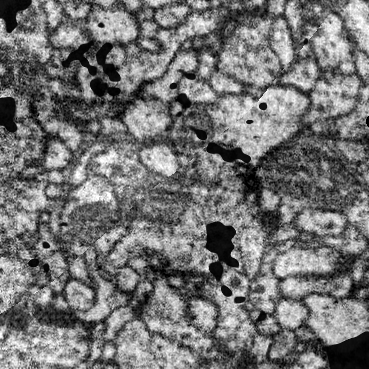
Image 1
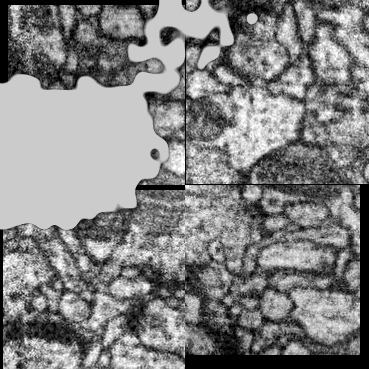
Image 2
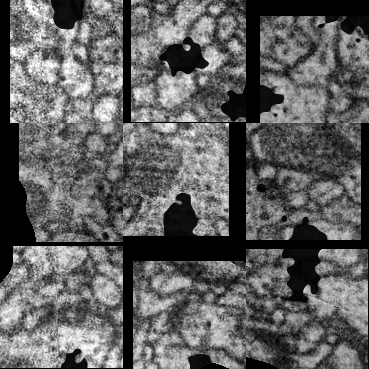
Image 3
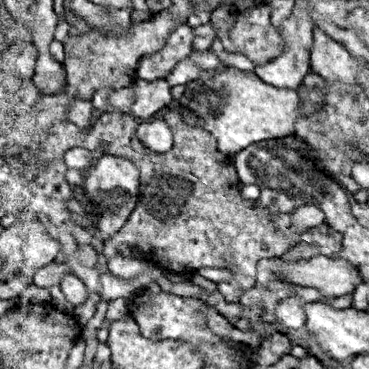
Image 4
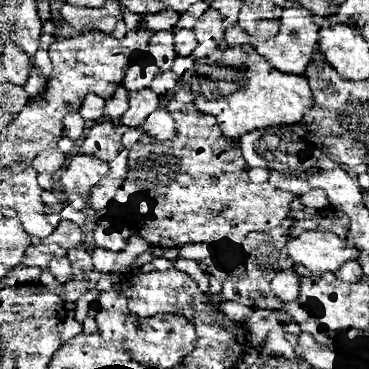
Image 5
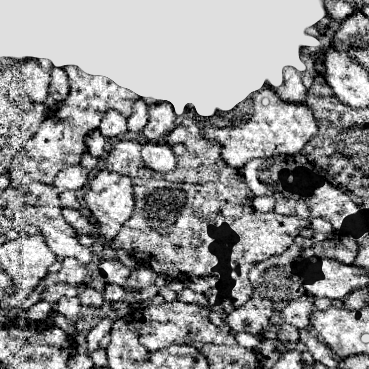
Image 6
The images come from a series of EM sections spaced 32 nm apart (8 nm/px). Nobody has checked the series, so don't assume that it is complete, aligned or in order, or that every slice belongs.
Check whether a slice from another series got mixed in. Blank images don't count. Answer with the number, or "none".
none

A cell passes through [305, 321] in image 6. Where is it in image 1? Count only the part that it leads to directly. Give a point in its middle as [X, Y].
[291, 313]

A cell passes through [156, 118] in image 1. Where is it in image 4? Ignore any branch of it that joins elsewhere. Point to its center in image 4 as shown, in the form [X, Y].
[150, 97]

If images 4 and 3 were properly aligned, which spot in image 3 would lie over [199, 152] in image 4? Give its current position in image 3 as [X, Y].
[204, 131]

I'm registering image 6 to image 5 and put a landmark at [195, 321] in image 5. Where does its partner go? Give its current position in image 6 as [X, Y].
[206, 352]

